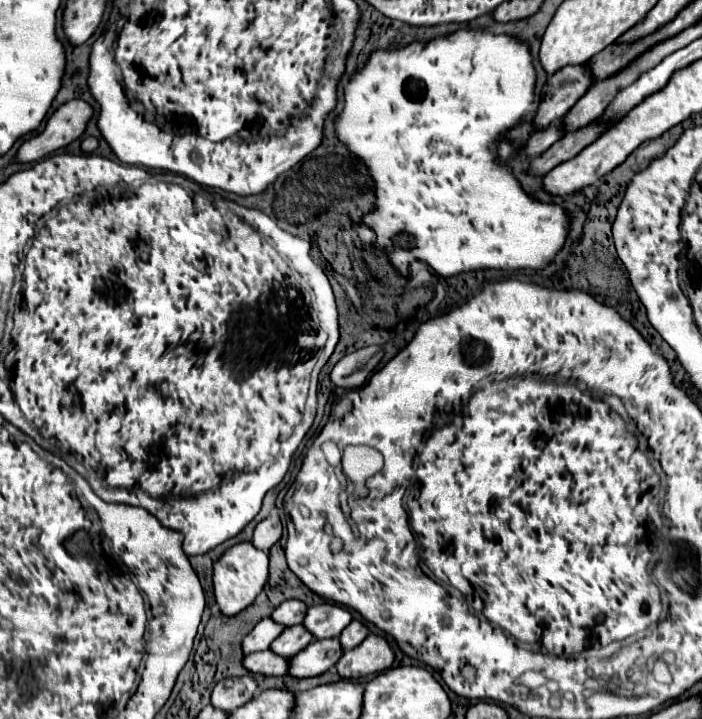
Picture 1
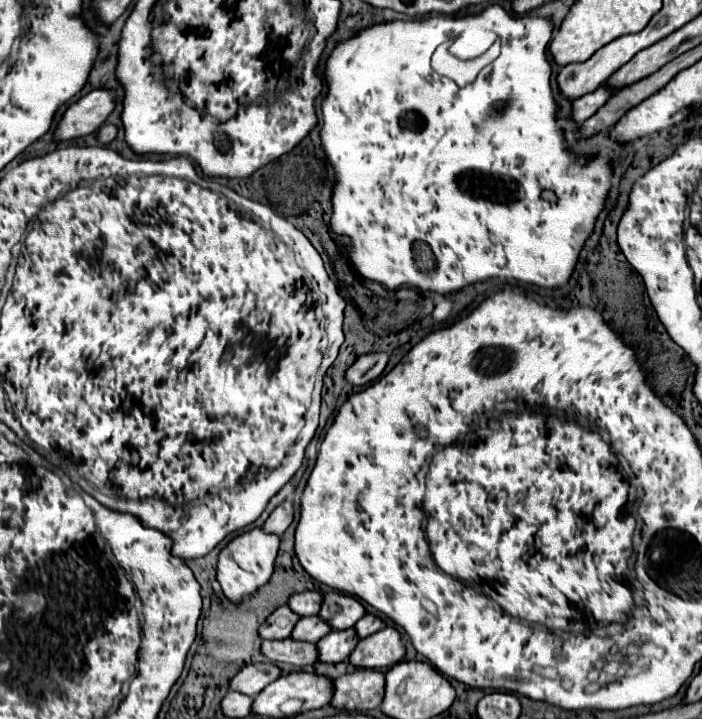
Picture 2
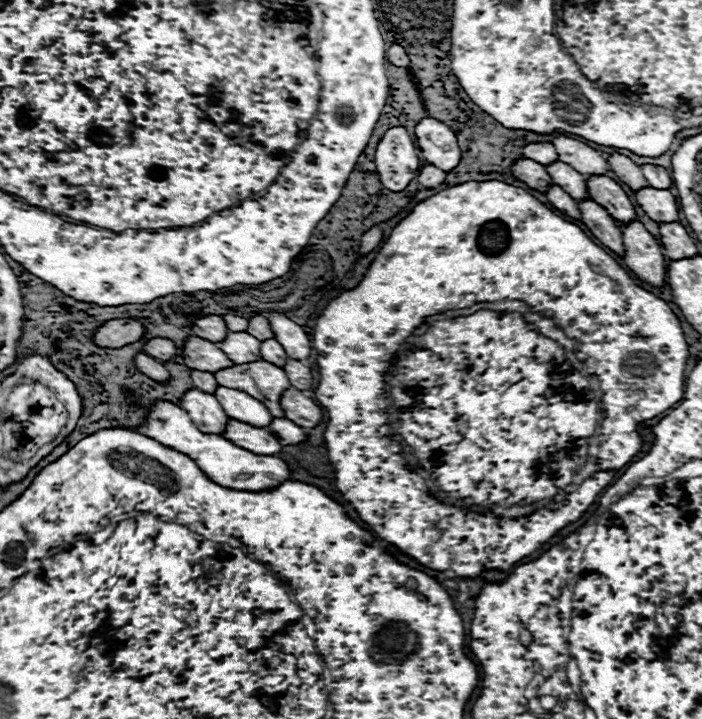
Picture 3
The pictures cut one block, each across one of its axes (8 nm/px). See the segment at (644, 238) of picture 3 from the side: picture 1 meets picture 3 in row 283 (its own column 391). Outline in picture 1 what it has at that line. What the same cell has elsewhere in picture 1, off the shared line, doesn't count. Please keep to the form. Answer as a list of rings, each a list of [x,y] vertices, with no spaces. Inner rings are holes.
[[[370,634],[362,644],[346,650],[336,664],[338,674],[344,678],[364,678],[376,672],[384,672],[394,662],[394,650],[384,636]]]

